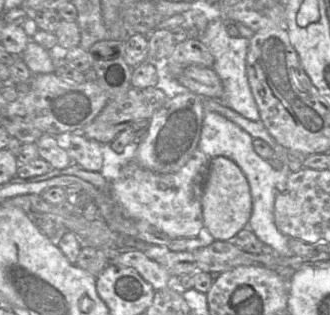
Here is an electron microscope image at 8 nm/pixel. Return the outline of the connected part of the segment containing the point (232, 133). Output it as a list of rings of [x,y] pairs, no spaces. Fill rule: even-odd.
[[[206,99],[205,109],[197,149],[210,159],[224,156],[237,164],[248,181],[252,198],[252,212],[248,227],[263,244],[274,249],[279,256],[292,255],[288,246],[289,237],[281,233],[274,222],[275,198],[284,190],[291,173],[287,160],[288,150],[275,141],[260,120],[251,121],[244,118],[225,106],[219,99]],[[253,139],[262,139],[273,149],[274,154],[283,164],[280,170],[274,170],[268,160],[261,158],[254,151]]]

